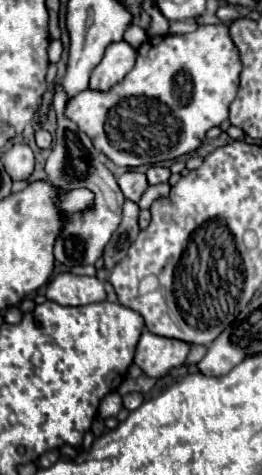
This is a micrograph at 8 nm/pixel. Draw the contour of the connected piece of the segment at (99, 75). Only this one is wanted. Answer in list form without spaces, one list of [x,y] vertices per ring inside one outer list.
[[[126,41],[112,43],[106,49],[100,65],[90,75],[90,89],[92,91],[112,89],[134,67],[134,61],[136,61],[136,49],[132,49]]]

